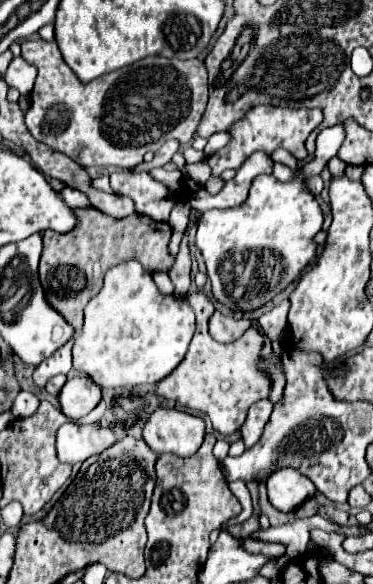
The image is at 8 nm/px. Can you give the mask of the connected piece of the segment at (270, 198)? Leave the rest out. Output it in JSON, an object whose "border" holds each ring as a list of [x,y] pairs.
{"border":[[[342,124],[324,128],[316,138],[316,158],[308,164],[302,164],[302,168],[296,172],[296,176],[288,182],[280,182],[272,174],[256,176],[250,194],[246,198],[246,204],[240,204],[238,208],[220,208],[220,210],[208,210],[198,220],[198,232],[196,232],[196,246],[204,256],[208,278],[212,282],[212,296],[240,312],[252,312],[262,306],[266,306],[274,296],[278,296],[288,284],[292,284],[300,272],[316,258],[316,234],[322,230],[324,216],[322,210],[314,198],[314,194],[308,190],[306,182],[310,176],[318,176],[328,160],[338,153],[338,148],[344,142],[344,128]]]}

